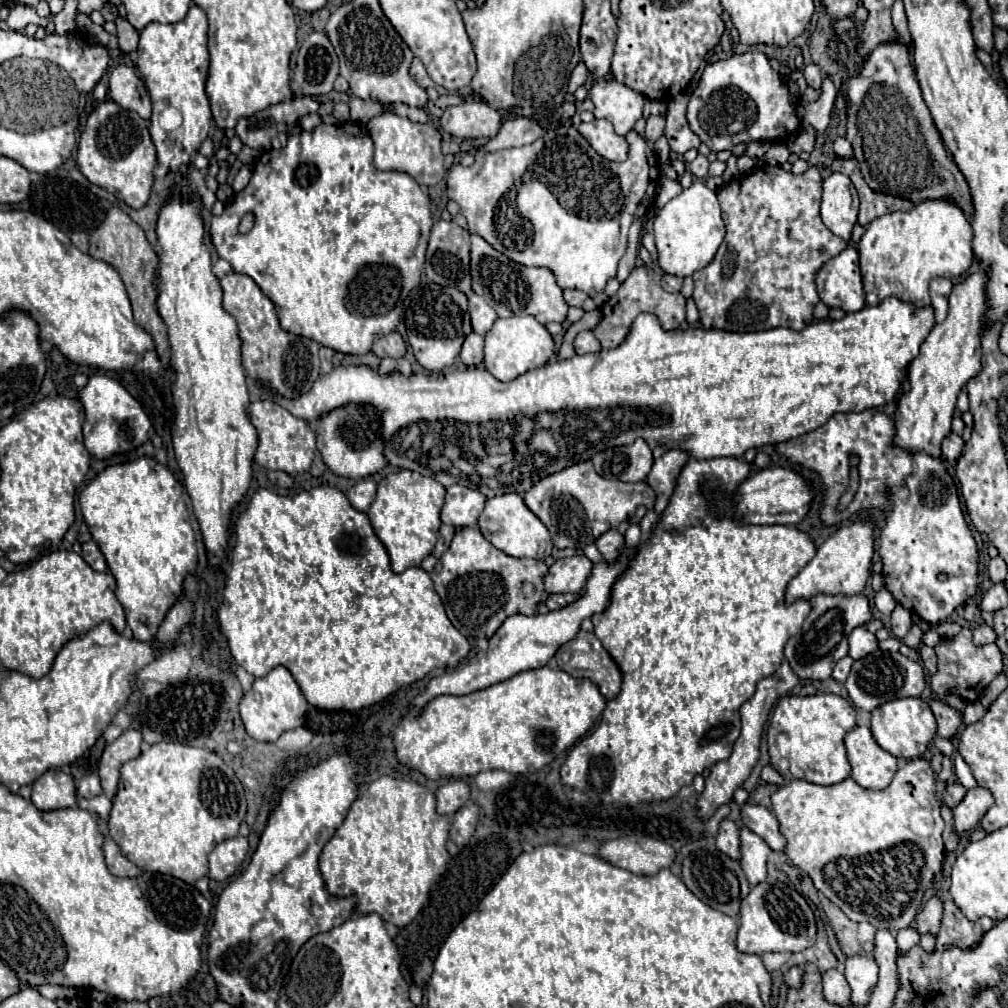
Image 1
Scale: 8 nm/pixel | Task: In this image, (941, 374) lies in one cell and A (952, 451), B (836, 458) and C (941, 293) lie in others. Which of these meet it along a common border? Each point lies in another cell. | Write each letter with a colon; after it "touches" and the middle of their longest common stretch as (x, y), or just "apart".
A: touches (942, 442)
B: touches (906, 449)
C: touches (947, 305)

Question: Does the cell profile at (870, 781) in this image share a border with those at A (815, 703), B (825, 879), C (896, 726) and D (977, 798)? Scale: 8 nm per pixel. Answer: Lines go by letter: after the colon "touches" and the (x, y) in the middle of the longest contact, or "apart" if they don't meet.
A: touches (846, 750)
B: touches (875, 789)
C: touches (880, 745)
D: apart

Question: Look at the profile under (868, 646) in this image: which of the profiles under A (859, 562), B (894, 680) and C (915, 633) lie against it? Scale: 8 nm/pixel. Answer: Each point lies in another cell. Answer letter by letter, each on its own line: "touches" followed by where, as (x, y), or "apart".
A: apart
B: touches (866, 655)
C: apart

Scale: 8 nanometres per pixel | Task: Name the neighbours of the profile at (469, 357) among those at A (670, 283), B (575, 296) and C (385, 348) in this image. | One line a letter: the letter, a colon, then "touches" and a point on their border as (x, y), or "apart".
A: apart
B: apart
C: apart

